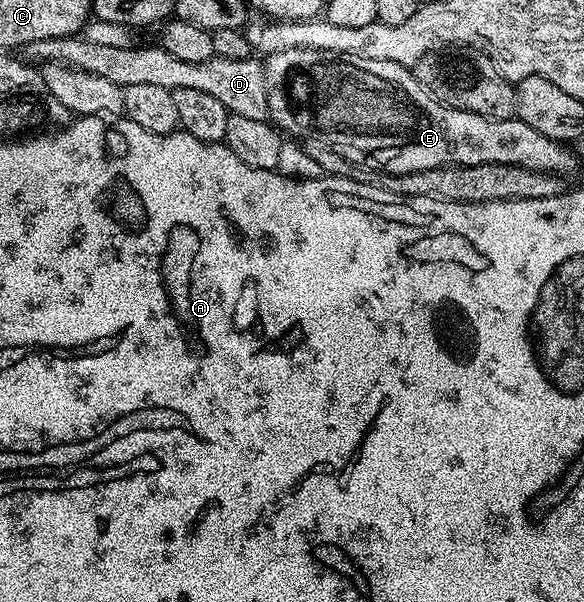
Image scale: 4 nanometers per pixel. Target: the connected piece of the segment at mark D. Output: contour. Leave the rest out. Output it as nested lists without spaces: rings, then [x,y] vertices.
[[[80,35],[43,38],[39,42],[31,42],[25,45],[23,56],[29,62],[41,60],[45,64],[62,64],[68,68],[99,74],[99,78],[107,78],[107,82],[115,82],[121,89],[144,82],[170,90],[204,90],[206,94],[211,94],[211,98],[223,102],[225,109],[234,116],[263,120],[269,115],[265,65],[257,58],[236,60],[213,55],[203,62],[183,62],[160,46],[99,46],[98,43],[83,40]]]

